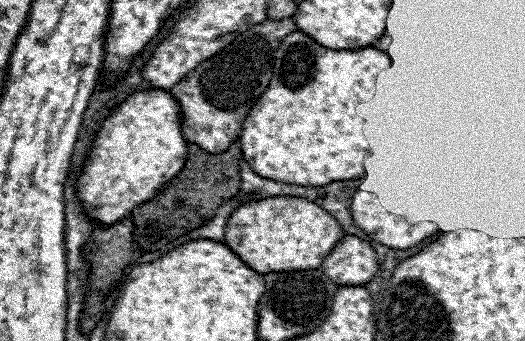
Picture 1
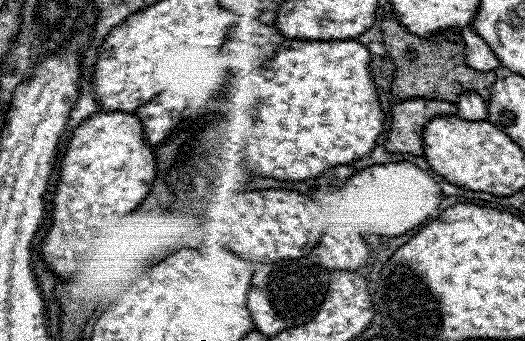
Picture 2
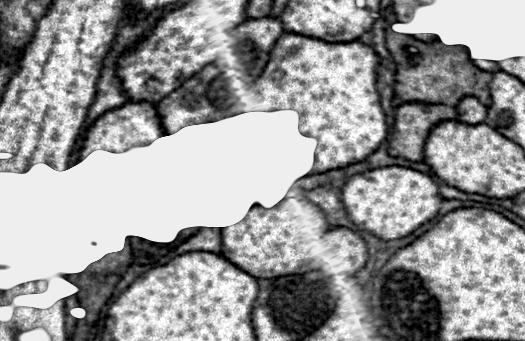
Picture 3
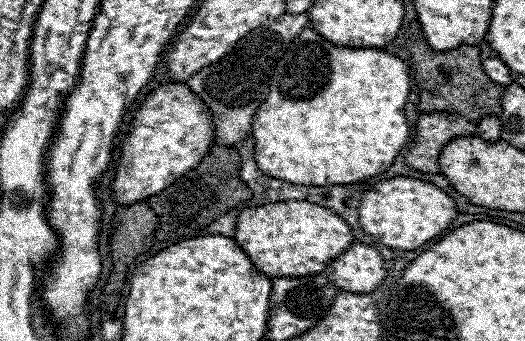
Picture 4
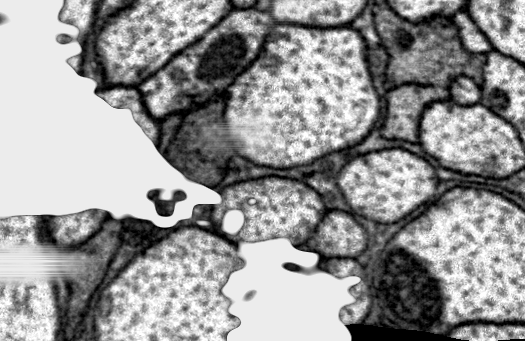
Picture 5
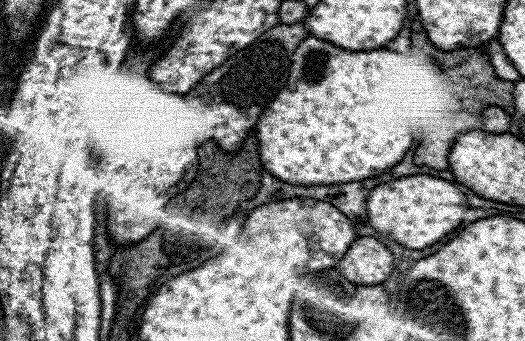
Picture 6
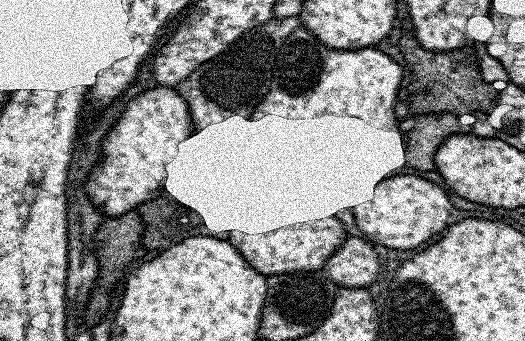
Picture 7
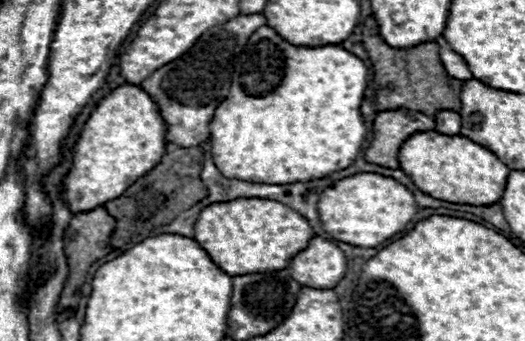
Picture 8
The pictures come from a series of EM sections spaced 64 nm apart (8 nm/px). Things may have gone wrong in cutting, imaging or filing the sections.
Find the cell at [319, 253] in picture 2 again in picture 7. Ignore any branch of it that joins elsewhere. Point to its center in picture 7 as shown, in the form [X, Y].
[356, 265]

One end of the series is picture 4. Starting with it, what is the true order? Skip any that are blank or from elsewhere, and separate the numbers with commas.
4, 8, 7, 1, 6, 3, 5, 2

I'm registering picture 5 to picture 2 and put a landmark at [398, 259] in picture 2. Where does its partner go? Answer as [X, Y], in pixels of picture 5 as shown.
[393, 244]

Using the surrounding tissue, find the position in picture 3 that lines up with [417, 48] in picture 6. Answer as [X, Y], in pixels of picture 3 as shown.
[396, 41]

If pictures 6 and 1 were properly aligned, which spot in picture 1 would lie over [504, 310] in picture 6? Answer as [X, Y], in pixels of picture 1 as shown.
[484, 309]

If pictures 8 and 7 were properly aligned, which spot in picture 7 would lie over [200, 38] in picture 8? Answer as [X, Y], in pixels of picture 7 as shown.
[240, 39]

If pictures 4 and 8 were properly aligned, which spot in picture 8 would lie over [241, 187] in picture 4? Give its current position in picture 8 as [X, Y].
[203, 186]

